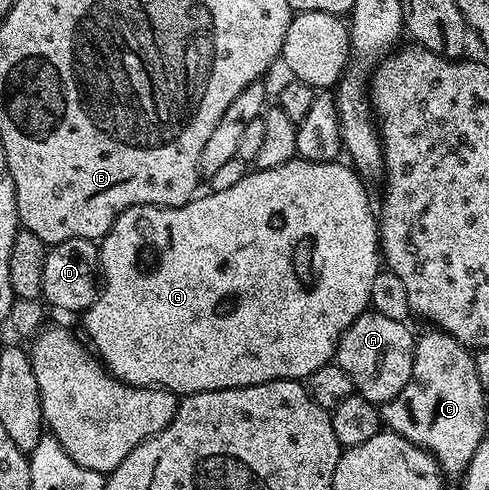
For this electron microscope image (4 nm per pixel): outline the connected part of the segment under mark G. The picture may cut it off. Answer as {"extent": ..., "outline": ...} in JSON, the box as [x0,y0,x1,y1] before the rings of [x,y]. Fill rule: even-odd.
{"extent":[82,157,382,397],"outline":[[[297,157],[286,161],[286,165],[277,165],[275,169],[249,170],[248,175],[242,177],[242,181],[237,181],[231,189],[209,190],[208,195],[193,197],[181,207],[142,205],[126,209],[98,243],[98,267],[102,272],[103,286],[99,288],[94,305],[90,305],[82,315],[83,334],[91,350],[115,379],[121,379],[132,387],[160,387],[163,391],[174,392],[178,397],[199,391],[262,385],[266,381],[279,379],[307,380],[314,369],[333,362],[336,346],[344,330],[363,311],[369,310],[371,303],[368,302],[372,299],[380,267],[382,271],[378,215],[374,203],[368,200],[368,191],[364,186],[365,180],[347,162],[323,163]],[[147,247],[156,254],[153,267],[140,264]]]}

